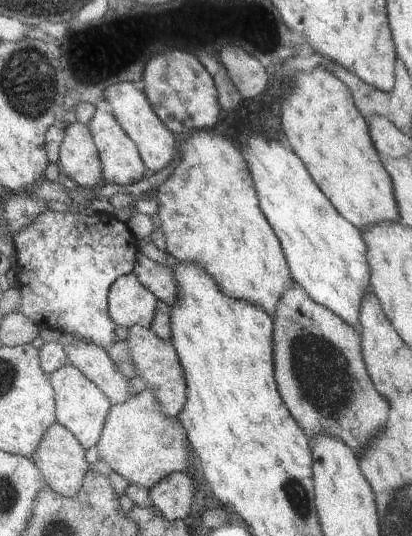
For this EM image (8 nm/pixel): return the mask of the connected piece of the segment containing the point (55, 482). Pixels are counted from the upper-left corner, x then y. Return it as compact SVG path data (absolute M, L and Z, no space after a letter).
M58 422L44 437L39 452L32 459L40 467L40 470L43 470L50 487L56 492L72 498L83 489L84 479L93 466L86 460L86 450L83 442L80 442L80 439L67 426Z

